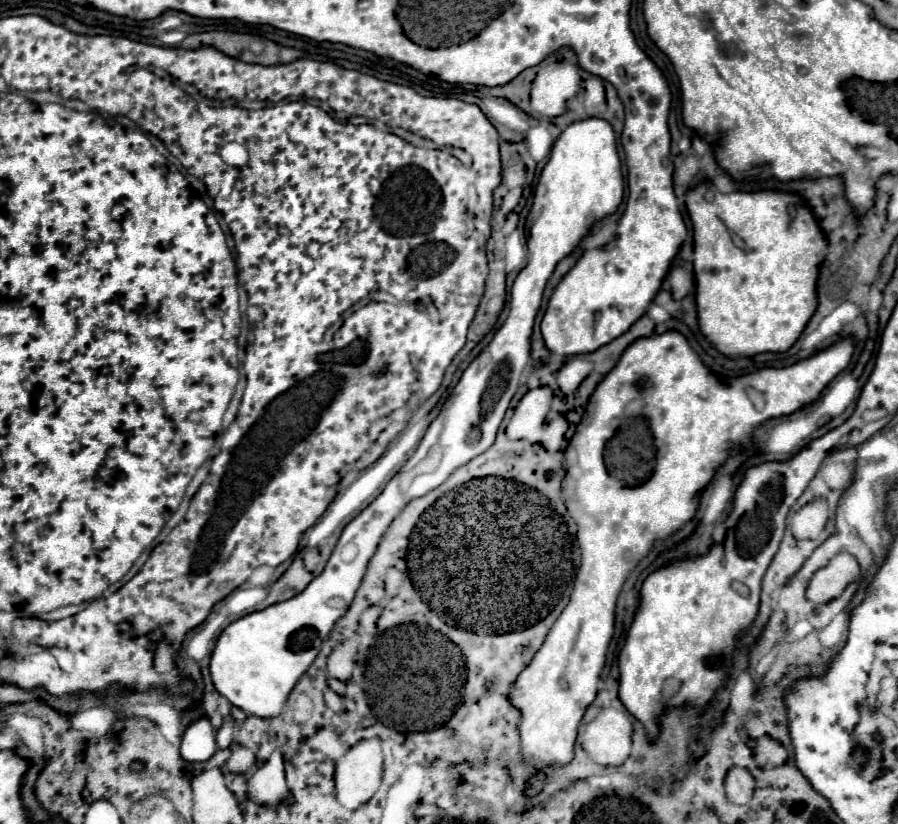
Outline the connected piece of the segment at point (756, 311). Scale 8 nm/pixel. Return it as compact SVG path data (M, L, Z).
M712 182L698 184L686 196L694 234L696 310L702 336L724 356L754 356L760 352L786 352L802 334L816 310L818 266L828 242L798 194L778 190L722 194Z

